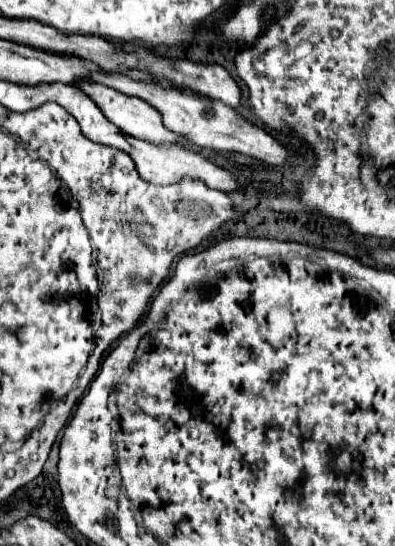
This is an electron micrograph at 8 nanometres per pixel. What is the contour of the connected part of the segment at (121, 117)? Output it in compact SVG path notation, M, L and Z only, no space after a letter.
M80 82L78 88L84 90L84 94L88 94L88 96L96 102L96 106L102 110L102 114L104 114L112 124L116 124L120 130L124 130L126 134L130 134L130 136L134 136L134 138L142 138L142 140L152 142L152 144L184 144L184 146L190 144L186 138L182 138L182 136L166 130L166 128L162 126L160 114L158 114L148 102L144 102L144 100L136 98L136 96L120 94L120 92L112 90L112 88L104 86L104 84L96 84L96 82Z

